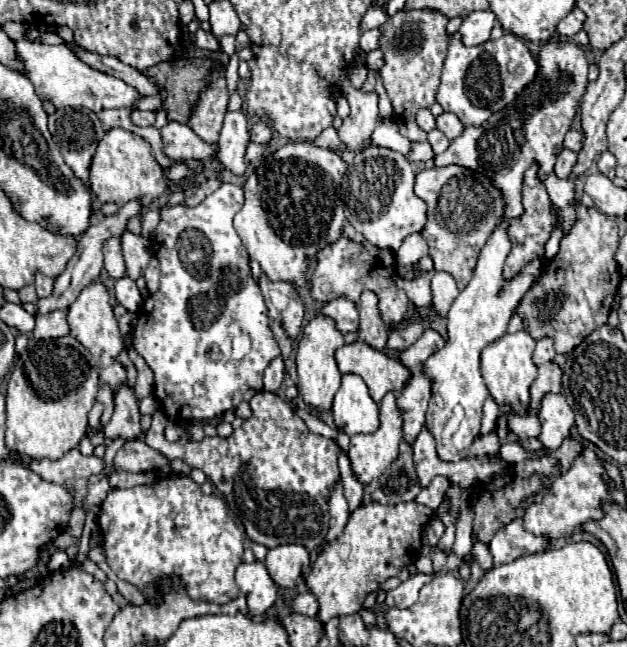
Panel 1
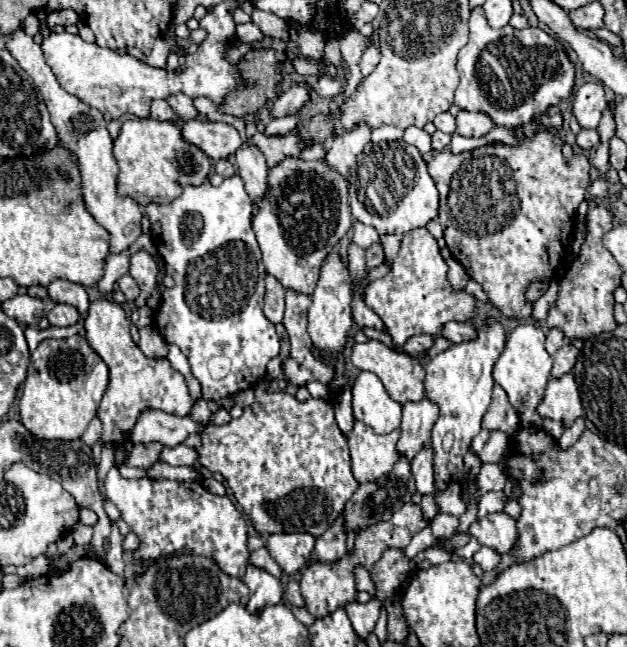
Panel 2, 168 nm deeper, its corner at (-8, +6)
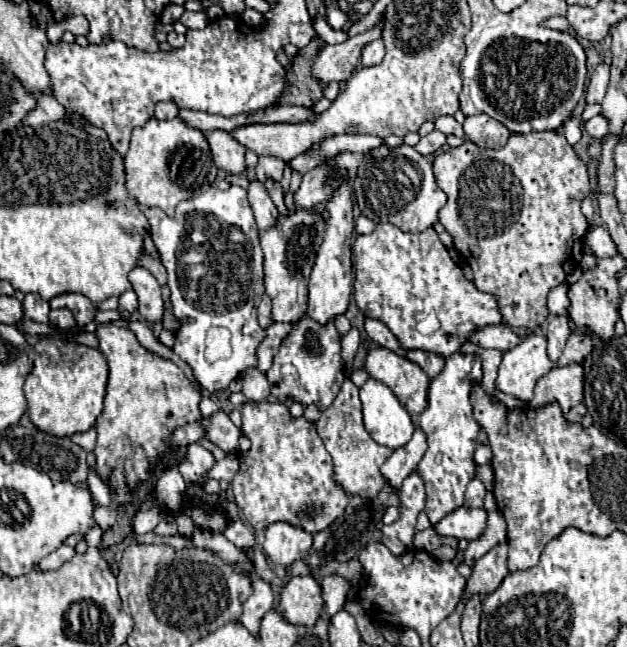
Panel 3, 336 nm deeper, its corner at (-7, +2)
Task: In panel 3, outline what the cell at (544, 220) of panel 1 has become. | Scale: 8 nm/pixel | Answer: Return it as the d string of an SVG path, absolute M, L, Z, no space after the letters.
M545 131L545 133L517 133L517 135L511 135L509 141L507 141L507 145L501 147L501 149L497 149L497 151L495 149L481 149L475 143L465 141L459 147L451 147L451 149L445 149L443 153L439 153L435 157L435 161L433 161L433 171L435 171L435 179L437 179L439 187L447 193L447 205L439 211L439 221L443 223L443 227L455 239L457 251L471 265L471 269L473 269L473 281L475 281L477 289L481 289L485 293L493 293L497 297L501 315L503 315L503 319L505 319L505 323L509 327L513 327L513 329L523 327L523 329L535 331L549 317L547 293L566 281L567 274L565 274L565 269L563 269L565 261L579 263L583 257L584 237L587 229L589 229L589 223L587 223L585 215L581 213L581 201L591 193L587 165L577 157L577 153L565 141L563 135L559 135L557 131Z

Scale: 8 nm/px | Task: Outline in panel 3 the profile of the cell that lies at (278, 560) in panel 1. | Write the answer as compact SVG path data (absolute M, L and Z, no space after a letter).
M277 521L265 529L263 549L265 549L267 557L271 557L273 563L289 567L293 561L303 559L307 555L311 543L313 543L311 533L299 529L291 523Z

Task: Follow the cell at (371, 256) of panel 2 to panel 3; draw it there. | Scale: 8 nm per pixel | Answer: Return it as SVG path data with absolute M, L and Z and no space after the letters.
M379 223L373 233L357 235L353 243L353 265L357 307L365 317L385 323L401 341L403 349L421 349L449 357L453 353L461 353L463 343L469 341L475 329L499 325L503 321L495 295L479 291L475 283L463 275L463 269L455 265L433 227L421 233L405 233L391 223Z

